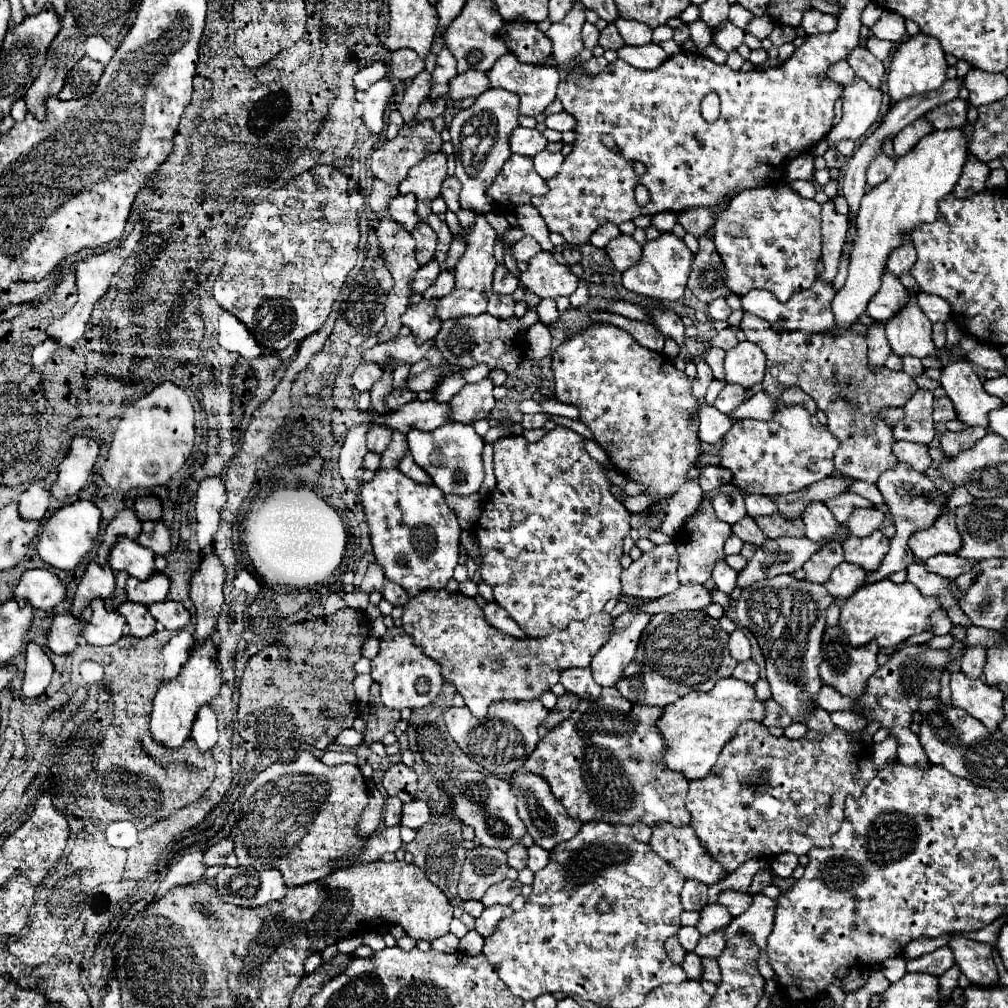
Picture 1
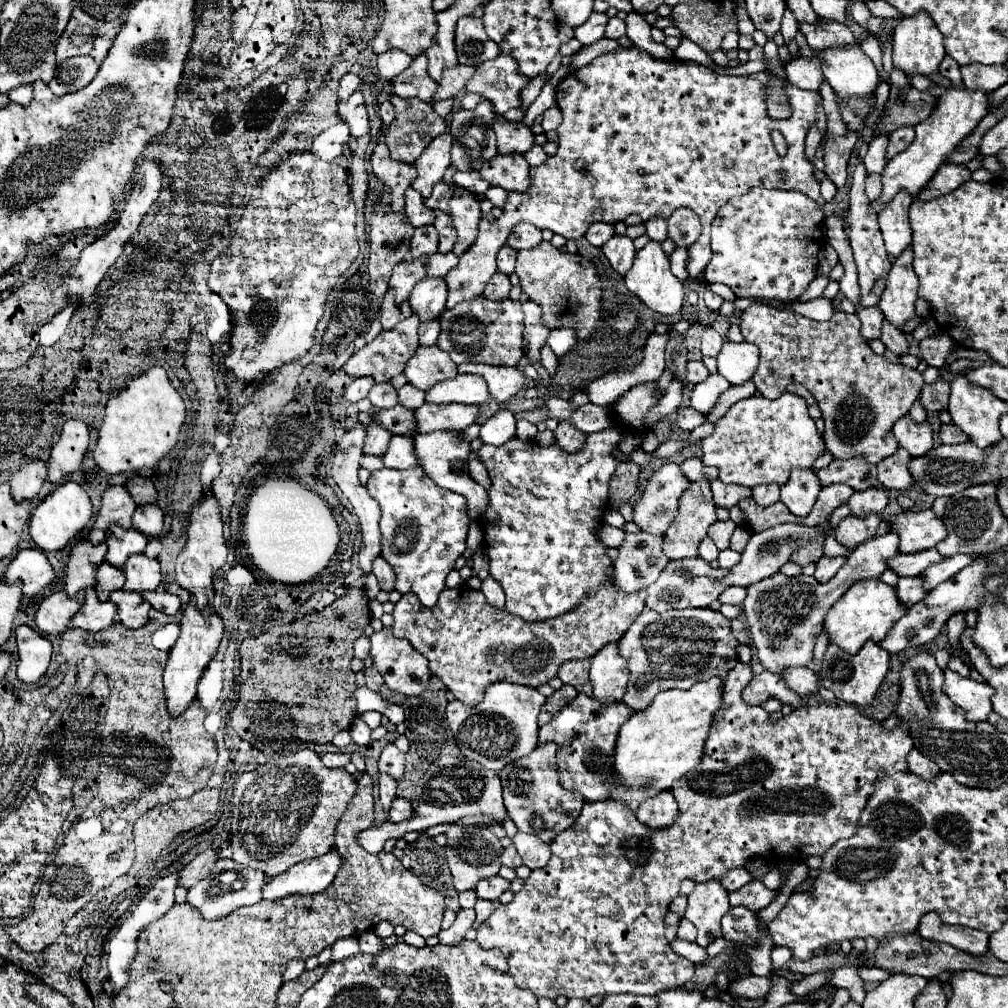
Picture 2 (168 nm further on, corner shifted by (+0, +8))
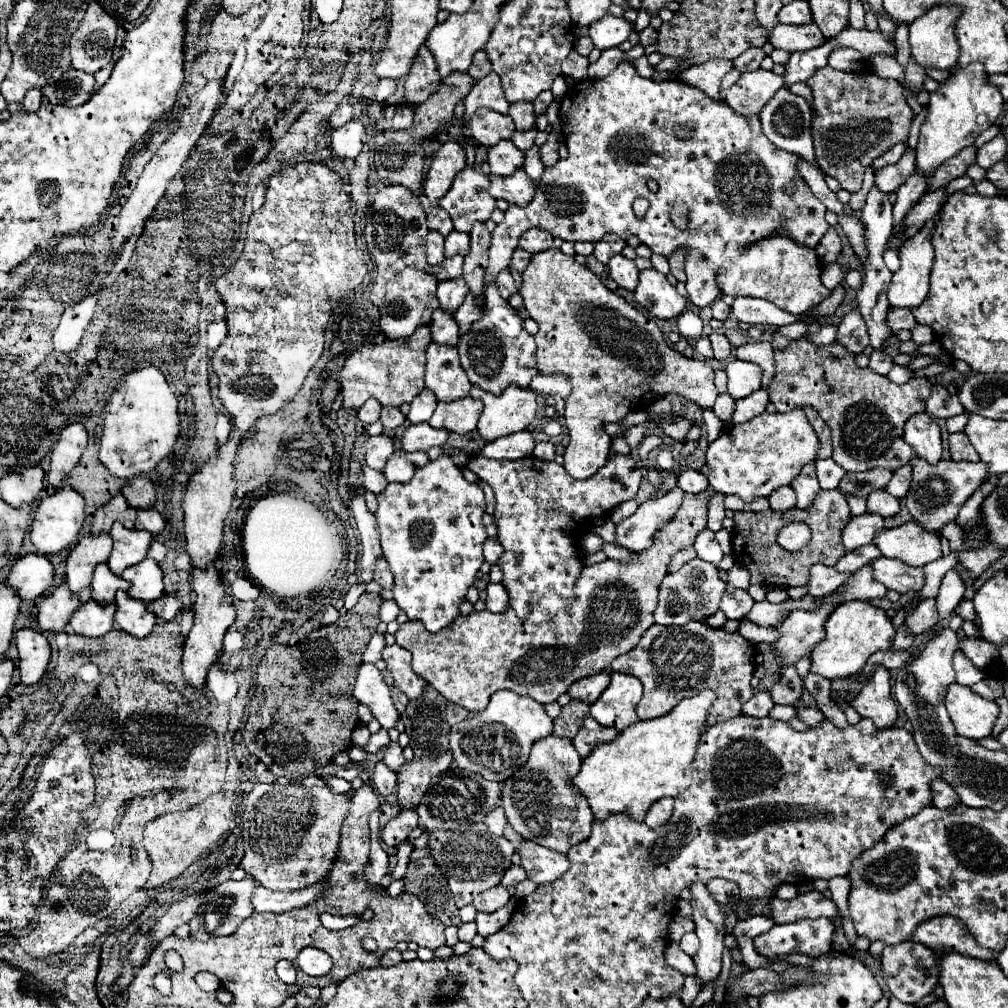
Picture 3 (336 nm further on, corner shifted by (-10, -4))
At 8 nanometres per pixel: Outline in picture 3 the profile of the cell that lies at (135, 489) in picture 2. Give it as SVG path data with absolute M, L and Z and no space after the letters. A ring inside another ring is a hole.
M140 476L140 478L134 478L130 480L124 488L122 488L122 494L126 496L128 504L136 510L148 510L154 506L156 502L156 490L154 490L154 484Z

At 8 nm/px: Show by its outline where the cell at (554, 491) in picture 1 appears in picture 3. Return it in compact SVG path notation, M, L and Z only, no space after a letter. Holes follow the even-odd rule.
M612 452L606 464L586 480L574 480L564 470L564 466L556 464L554 460L544 462L530 456L520 460L488 460L482 454L474 454L466 462L466 468L476 472L480 480L490 484L496 494L494 520L498 526L498 542L504 546L504 552L498 558L498 566L504 572L502 584L510 594L510 606L516 616L532 624L550 622L556 614L566 612L570 608L570 604L576 600L576 580L584 568L580 536L590 530L590 522L608 516L614 506L634 498L642 478L640 466L634 456L618 452Z

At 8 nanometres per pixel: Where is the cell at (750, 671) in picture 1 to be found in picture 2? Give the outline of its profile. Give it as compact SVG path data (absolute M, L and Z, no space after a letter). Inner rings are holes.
M738 662L730 674L726 676L724 682L724 700L722 700L722 708L720 712L716 712L714 722L712 722L712 730L708 732L708 740L704 744L704 756L700 762L700 768L694 768L692 772L684 774L680 780L676 780L676 784L672 784L672 794L678 802L678 818L676 824L672 824L672 828L660 828L660 830L652 830L652 828L642 828L642 824L638 822L638 818L634 816L632 810L628 810L628 806L622 800L598 800L598 802L586 802L578 820L564 832L560 832L556 836L556 840L550 844L552 848L552 858L546 864L546 868L540 870L532 870L530 878L524 882L522 890L518 894L514 894L514 900L510 904L500 904L500 908L496 908L492 912L492 916L480 924L478 928L478 944L482 948L498 948L504 958L510 964L510 974L516 982L518 988L528 988L536 998L550 998L556 1000L558 996L566 996L566 998L592 998L596 994L608 996L608 994L620 994L620 992L630 992L630 994L658 994L666 988L678 988L684 986L692 976L694 976L694 964L678 954L672 952L666 936L664 936L664 916L670 910L670 902L676 898L676 894L680 892L680 882L690 878L696 882L708 882L708 880L718 880L722 874L726 874L730 868L742 868L750 858L754 856L782 856L784 860L790 862L800 862L806 860L810 856L824 856L828 852L828 848L832 848L840 838L850 838L856 834L858 828L858 820L860 820L860 812L864 810L864 804L868 802L868 796L874 792L874 782L882 776L882 774L896 774L896 772L906 772L908 770L908 762L906 756L908 752L914 748L914 742L910 738L910 734L906 730L902 730L902 718L898 718L898 724L894 730L884 728L884 722L878 722L874 718L868 718L864 714L858 712L856 706L852 704L818 704L818 706L810 706L810 708L796 708L792 714L784 716L778 722L770 720L770 714L764 712L762 706L752 706L752 704L744 704L740 692L744 690L744 686L752 680L752 670L750 666Z

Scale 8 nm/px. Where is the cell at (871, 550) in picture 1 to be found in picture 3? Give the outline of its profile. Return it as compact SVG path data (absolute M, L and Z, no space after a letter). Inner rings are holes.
M866 512L866 514L862 514L862 516L852 518L852 520L846 524L846 528L844 528L844 532L842 532L842 544L844 544L844 548L846 548L848 552L858 550L858 548L862 548L862 546L866 546L866 544L872 544L874 538L876 538L876 534L878 534L882 528L884 528L884 518L878 516L878 514Z

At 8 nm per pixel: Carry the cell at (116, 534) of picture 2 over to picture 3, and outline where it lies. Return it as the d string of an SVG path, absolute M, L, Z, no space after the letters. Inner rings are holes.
M114 524L110 536L114 540L114 550L110 554L108 566L116 576L120 576L126 568L138 564L142 558L146 558L150 542L154 538L150 532L128 530L122 524Z

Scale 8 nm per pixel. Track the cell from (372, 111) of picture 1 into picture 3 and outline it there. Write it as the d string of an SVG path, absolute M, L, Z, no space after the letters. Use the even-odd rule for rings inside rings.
M354 118L338 130L332 130L332 144L336 158L356 158L364 146L364 124Z

